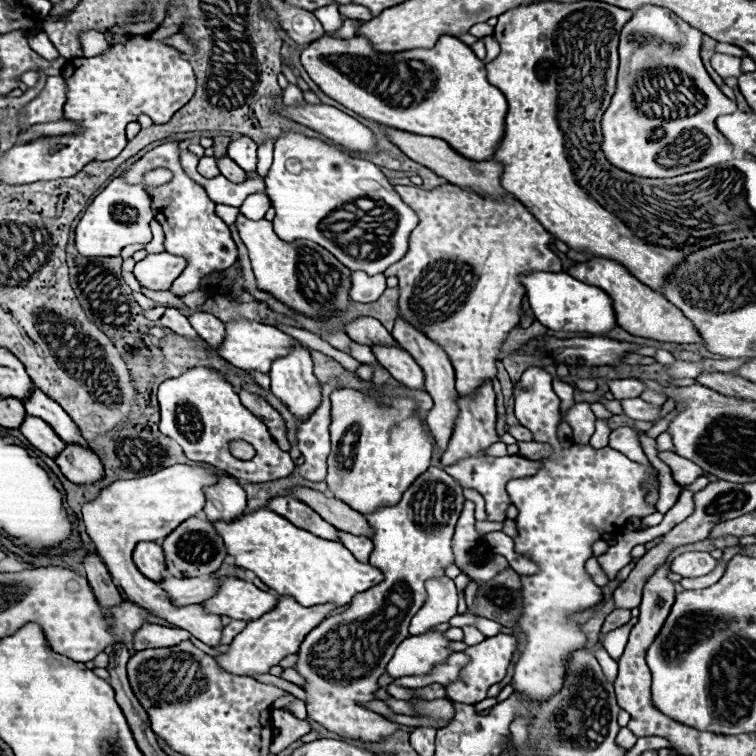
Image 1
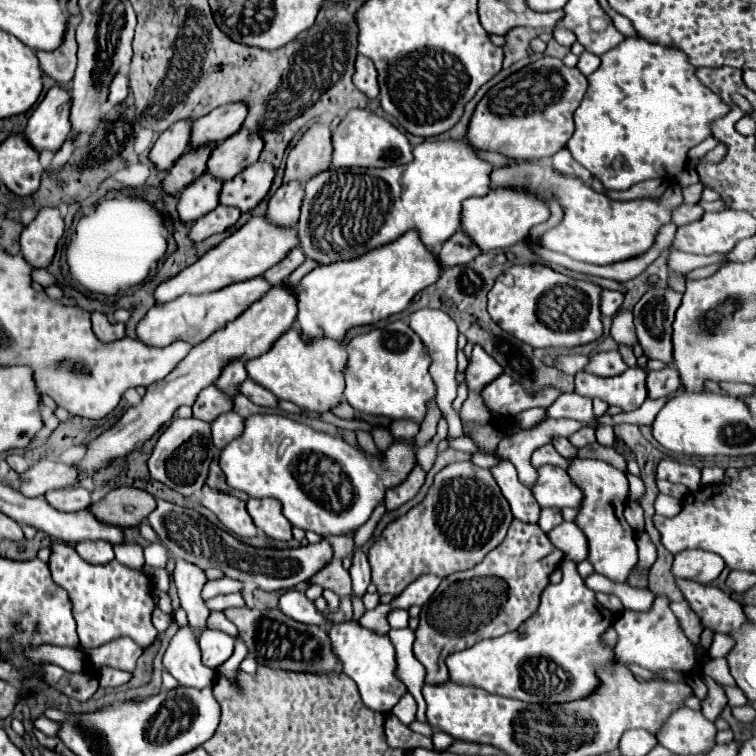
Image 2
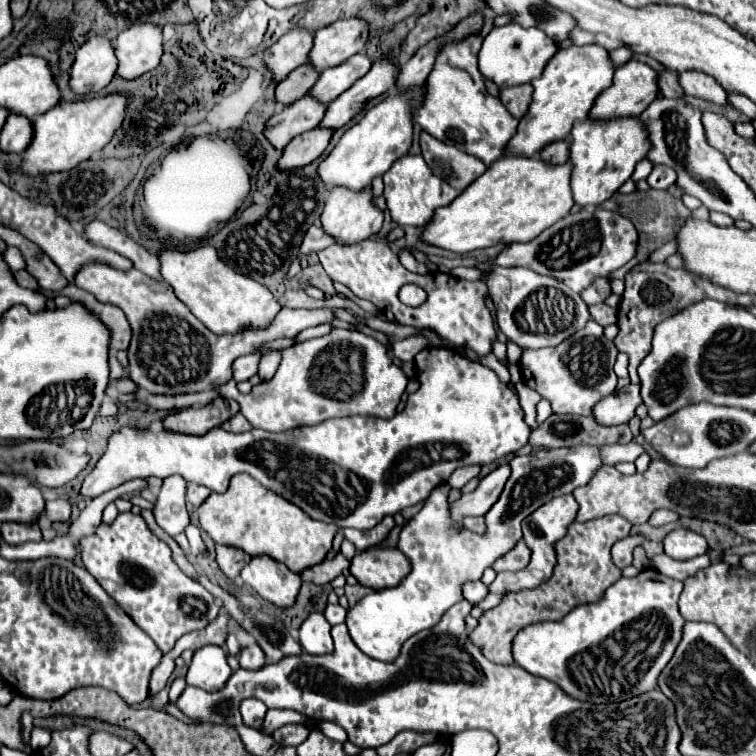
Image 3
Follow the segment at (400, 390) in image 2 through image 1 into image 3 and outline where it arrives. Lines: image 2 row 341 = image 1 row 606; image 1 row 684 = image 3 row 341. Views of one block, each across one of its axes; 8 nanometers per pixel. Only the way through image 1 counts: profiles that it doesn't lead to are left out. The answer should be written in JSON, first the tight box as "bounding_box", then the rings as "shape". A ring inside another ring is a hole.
{"bounding_box":[218,328,408,432],"shape":[[[342,328],[332,330],[328,336],[284,348],[280,350],[280,358],[274,378],[252,386],[250,394],[240,394],[234,380],[218,388],[224,398],[232,398],[240,404],[240,412],[254,428],[288,432],[298,426],[320,424],[328,418],[356,414],[392,418],[408,382],[378,340]]]}

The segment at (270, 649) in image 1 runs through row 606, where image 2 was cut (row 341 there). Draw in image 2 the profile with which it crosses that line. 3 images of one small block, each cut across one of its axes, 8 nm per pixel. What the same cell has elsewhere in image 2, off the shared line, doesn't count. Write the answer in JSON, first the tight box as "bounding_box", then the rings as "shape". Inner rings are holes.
{"bounding_box":[246,324,344,412],"shape":[[[294,324],[272,344],[272,348],[266,354],[248,360],[246,370],[254,382],[268,388],[274,396],[290,400],[300,408],[328,412],[332,406],[336,406],[336,402],[342,400],[344,364],[344,346],[340,346],[336,340],[324,338],[304,342],[300,328]]]}

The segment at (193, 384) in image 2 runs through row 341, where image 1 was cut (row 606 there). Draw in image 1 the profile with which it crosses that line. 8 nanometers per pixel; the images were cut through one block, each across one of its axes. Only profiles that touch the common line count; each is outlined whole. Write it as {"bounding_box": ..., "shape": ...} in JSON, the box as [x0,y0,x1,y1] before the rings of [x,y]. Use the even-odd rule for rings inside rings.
{"bounding_box":[202,576,278,620],"shape":[[[224,576],[220,590],[216,596],[202,602],[202,606],[208,612],[230,616],[232,620],[256,620],[270,610],[274,610],[278,604],[278,598],[270,592],[258,590],[254,584],[248,584],[240,578]]]}

